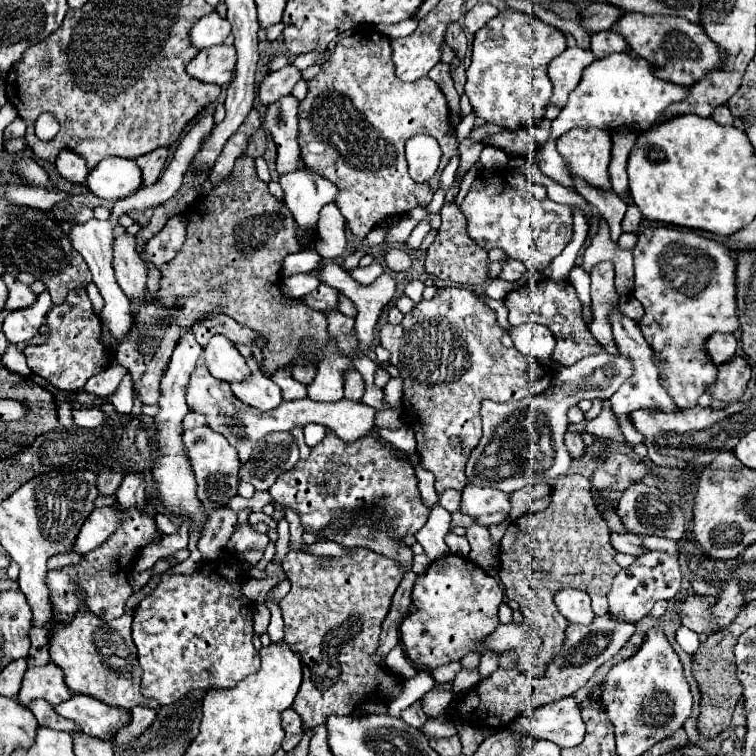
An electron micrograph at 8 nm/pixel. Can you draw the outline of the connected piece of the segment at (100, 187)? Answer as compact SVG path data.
M106 157L86 177L86 187L108 201L118 201L138 191L142 173L132 159Z

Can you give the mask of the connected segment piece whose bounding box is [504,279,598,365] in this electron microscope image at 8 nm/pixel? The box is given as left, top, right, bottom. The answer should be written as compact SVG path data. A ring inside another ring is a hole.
M544 279L538 283L528 283L524 285L524 289L510 291L504 297L504 303L508 307L508 319L512 325L540 323L540 325L546 325L554 333L556 346L552 358L560 365L574 365L582 357L596 353L598 341L592 337L588 329L584 329L584 321L580 317L580 303L570 281Z

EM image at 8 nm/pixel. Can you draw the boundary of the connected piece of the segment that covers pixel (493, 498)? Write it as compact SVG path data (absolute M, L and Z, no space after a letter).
M468 485L462 491L462 501L460 501L460 513L468 517L482 517L490 513L510 513L510 495L500 493L498 489L492 487L476 487Z

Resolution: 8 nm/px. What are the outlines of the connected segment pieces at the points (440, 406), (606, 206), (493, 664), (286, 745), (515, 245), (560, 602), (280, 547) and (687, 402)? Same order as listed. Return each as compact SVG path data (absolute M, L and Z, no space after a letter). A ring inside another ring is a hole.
M446 287L438 289L434 299L420 301L400 325L384 325L380 329L380 345L388 349L390 363L402 371L404 379L404 419L406 425L416 433L416 451L422 459L422 467L432 471L436 477L436 491L442 493L448 487L458 491L464 489L462 473L472 449L480 443L482 437L482 421L480 421L480 401L482 397L490 397L492 401L520 401L528 395L538 395L546 391L552 383L552 369L546 365L532 363L526 355L522 355L516 347L502 345L504 331L496 323L494 311L490 311L474 291L464 287ZM458 435L462 439L460 449L452 449L448 439Z
M578 181L576 189L590 207L594 207L602 217L606 217L610 225L610 239L616 243L618 237L622 235L620 221L626 213L626 201L616 193L596 193L596 189L588 189L584 181Z
M487 652L480 659L479 673L480 681L490 676L499 666L499 655L496 652Z
M288 709L288 711L282 713L282 725L284 725L284 731L286 731L282 749L290 751L300 743L302 735L304 735L304 727L302 727L304 721L302 721L302 717L298 717L298 713L294 709Z
M494 169L482 171L478 179L472 183L468 195L462 201L462 211L468 219L468 233L470 237L480 243L482 247L494 249L500 247L508 253L510 259L522 261L530 271L540 273L544 271L554 257L558 257L568 241L572 239L572 209L566 205L558 205L550 199L538 203L530 191L530 181L524 175L514 175L510 169Z
M564 589L558 591L554 597L554 603L558 611L570 621L580 625L590 625L594 619L594 611L590 605L590 597L584 591L578 589Z
M280 521L277 524L278 543L276 543L276 557L274 557L274 563L280 565L284 555L288 553L288 547L290 547L290 533L288 533L288 523L286 521Z
M646 227L638 235L634 247L634 269L636 281L632 295L644 305L644 317L640 329L652 349L660 351L668 361L668 369L660 369L664 385L672 399L682 409L694 407L696 399L706 391L710 383L716 381L716 367L704 355L704 341L716 331L736 331L736 261L732 251L714 239L702 237L694 231L678 231L676 227Z

